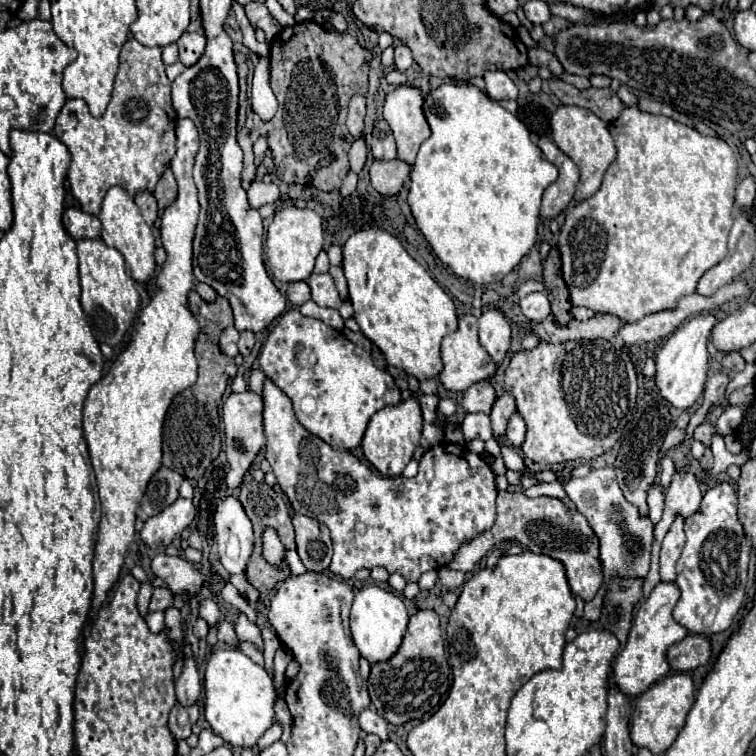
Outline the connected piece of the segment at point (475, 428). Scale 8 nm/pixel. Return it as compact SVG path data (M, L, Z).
M468 413L462 421L462 433L466 441L472 441L472 439L488 441L492 437L490 417L486 413Z

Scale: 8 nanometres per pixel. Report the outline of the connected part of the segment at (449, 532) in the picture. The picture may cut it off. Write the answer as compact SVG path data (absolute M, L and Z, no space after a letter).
M266 379L264 381L264 393L262 393L262 399L264 399L264 435L266 435L266 459L268 463L272 465L272 471L278 479L278 485L280 489L286 493L286 497L290 499L292 503L292 509L294 513L298 515L306 515L306 517L312 517L316 519L318 523L324 523L328 529L330 529L330 537L332 537L332 547L334 547L334 557L332 557L332 563L330 563L330 573L342 577L342 579L350 579L354 577L354 573L358 569L374 569L374 567L384 567L388 573L400 573L406 581L418 581L420 575L424 571L430 571L430 569L440 569L444 565L448 565L452 561L452 557L456 555L456 551L460 549L462 543L468 543L472 541L474 537L478 537L480 533L486 533L492 525L494 525L494 519L496 519L496 483L494 483L494 473L490 469L490 465L486 463L486 459L482 459L480 455L472 453L468 447L462 447L462 445L454 445L454 443L442 443L442 445L436 445L432 449L428 449L422 459L420 459L420 465L418 465L418 475L412 477L412 479L406 479L406 477L382 477L380 473L372 471L370 467L366 467L366 463L358 461L358 457L354 457L350 451L334 451L328 443L324 443L320 437L312 435L310 431L306 431L296 415L294 415L294 409L292 409L292 401L270 381Z

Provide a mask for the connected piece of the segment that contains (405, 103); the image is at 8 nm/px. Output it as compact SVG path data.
M398 87L396 91L386 95L384 103L384 121L390 125L398 159L412 165L420 145L428 139L428 123L422 113L424 95L414 87Z

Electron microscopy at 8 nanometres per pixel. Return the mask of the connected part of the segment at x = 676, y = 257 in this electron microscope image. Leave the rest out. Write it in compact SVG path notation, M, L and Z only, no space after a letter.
M621 85L617 95L626 105L610 125L618 155L608 167L602 187L568 213L560 229L558 249L572 305L584 305L596 313L614 313L626 323L634 323L644 315L674 307L676 299L684 295L692 295L698 279L726 257L738 165L726 141L700 135L670 117L640 111L626 85Z

